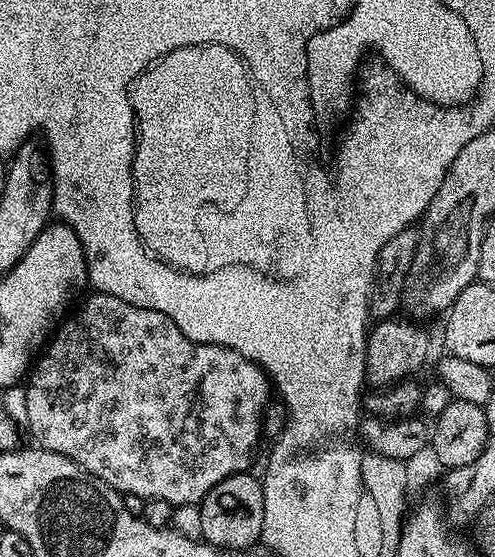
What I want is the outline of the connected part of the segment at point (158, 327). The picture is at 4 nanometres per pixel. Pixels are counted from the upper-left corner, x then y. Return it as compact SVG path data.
M97 291L91 294L74 314L71 312L54 330L29 370L28 380L24 385L27 391L27 419L24 425L26 429L30 428L30 433L34 436L33 444L37 448L72 459L81 469L96 475L96 479L108 483L120 494L138 495L145 502L164 499L173 506L199 504L208 495L208 491L216 487L216 483L237 473L247 472L251 468L254 448L262 437L262 413L272 400L272 382L266 372L256 362L250 361L234 349L223 345L196 343L188 339L188 335L184 335L184 331L180 331L180 327L176 327L176 323L168 319L168 315L160 315L160 311L132 307L132 303L116 299L116 295Z

